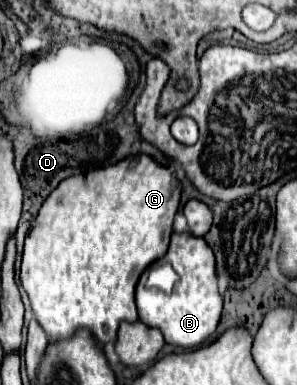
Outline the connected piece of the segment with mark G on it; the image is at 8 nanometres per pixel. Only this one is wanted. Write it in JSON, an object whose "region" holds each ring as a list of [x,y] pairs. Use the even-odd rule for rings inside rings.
{"region":[[[146,154],[124,158],[122,162],[116,162],[114,166],[98,168],[98,170],[92,170],[88,174],[70,176],[70,178],[62,180],[50,192],[50,196],[42,204],[42,208],[40,208],[38,216],[34,218],[32,228],[30,228],[28,236],[26,236],[24,256],[22,256],[22,268],[20,268],[20,280],[22,280],[24,290],[28,292],[28,298],[30,298],[32,310],[34,310],[34,316],[36,316],[38,324],[44,328],[44,332],[48,334],[50,342],[72,336],[76,328],[88,328],[100,344],[108,344],[108,342],[114,342],[116,340],[116,332],[118,332],[120,322],[136,322],[138,320],[138,312],[136,312],[136,304],[134,304],[134,288],[136,288],[136,282],[138,282],[140,274],[152,262],[156,262],[158,258],[162,258],[166,254],[166,250],[168,250],[170,234],[172,234],[172,220],[174,220],[174,216],[178,212],[178,206],[180,206],[180,192],[182,192],[182,182],[174,176],[172,168],[158,164],[156,160],[152,160]]]}

